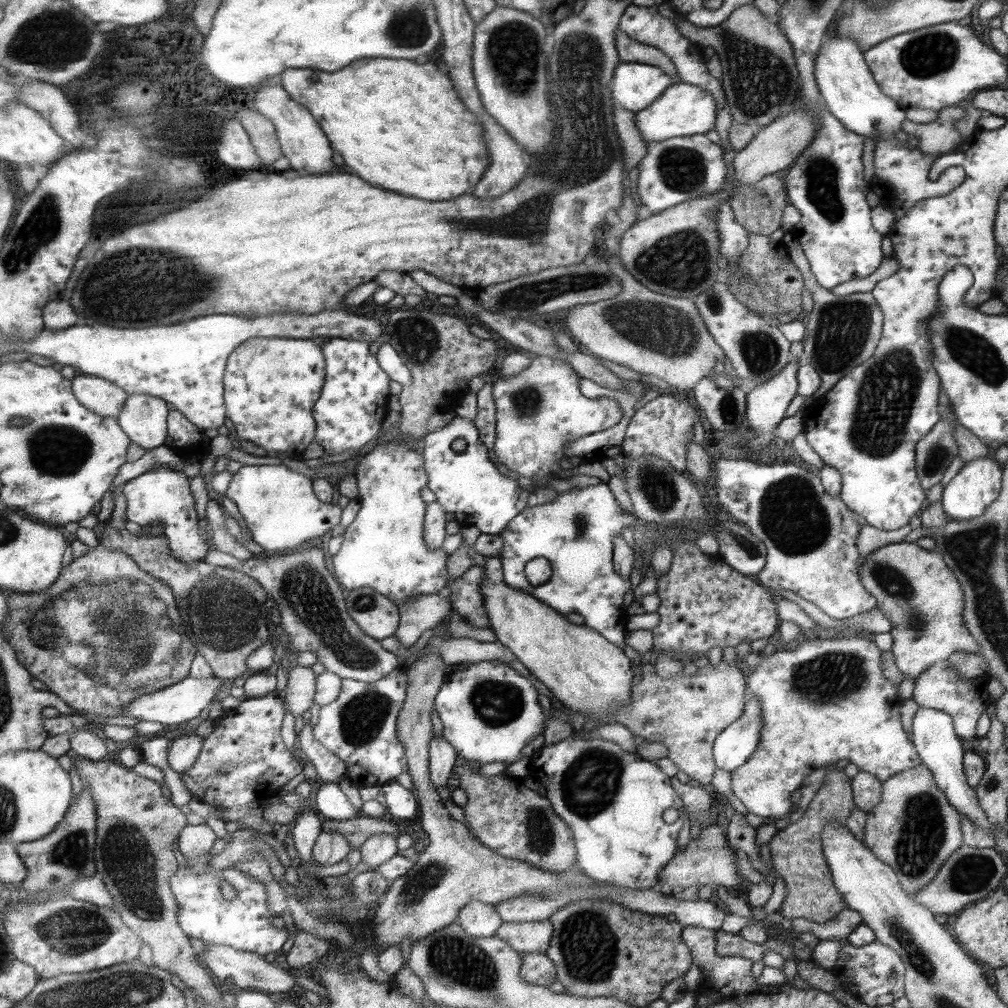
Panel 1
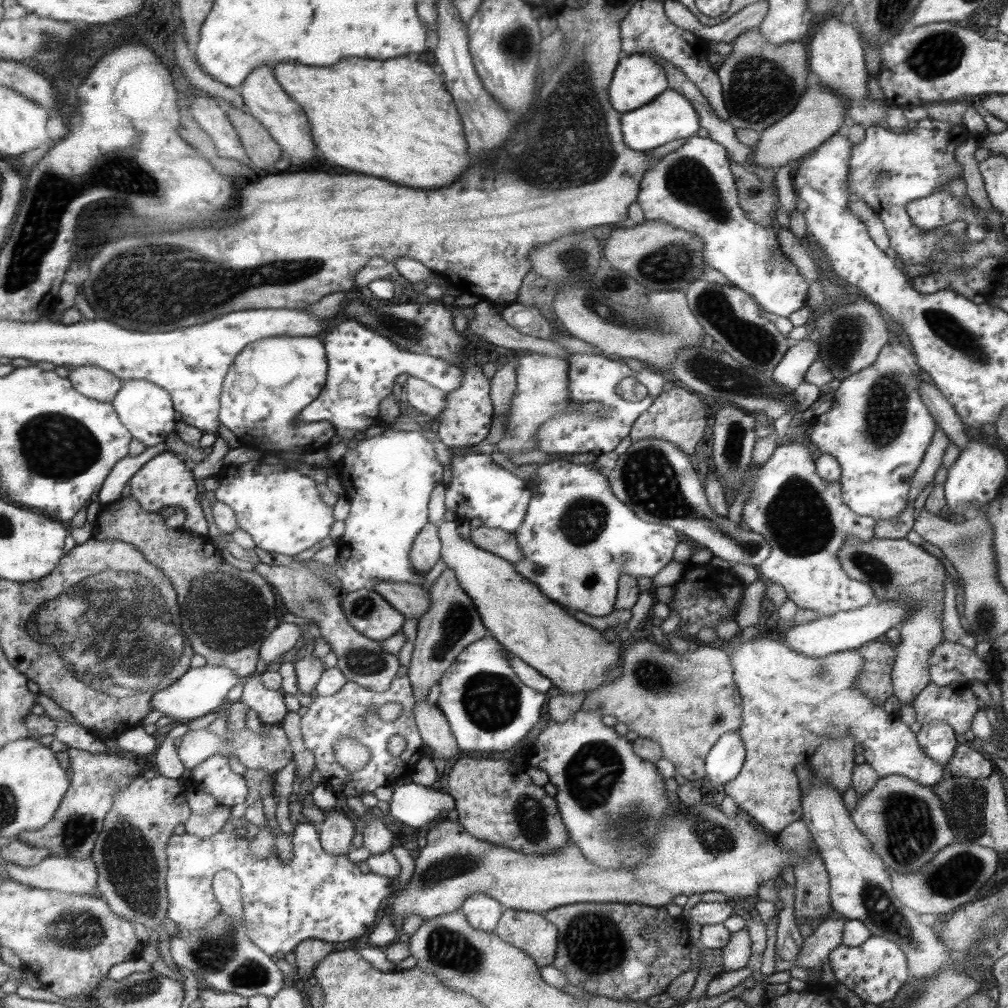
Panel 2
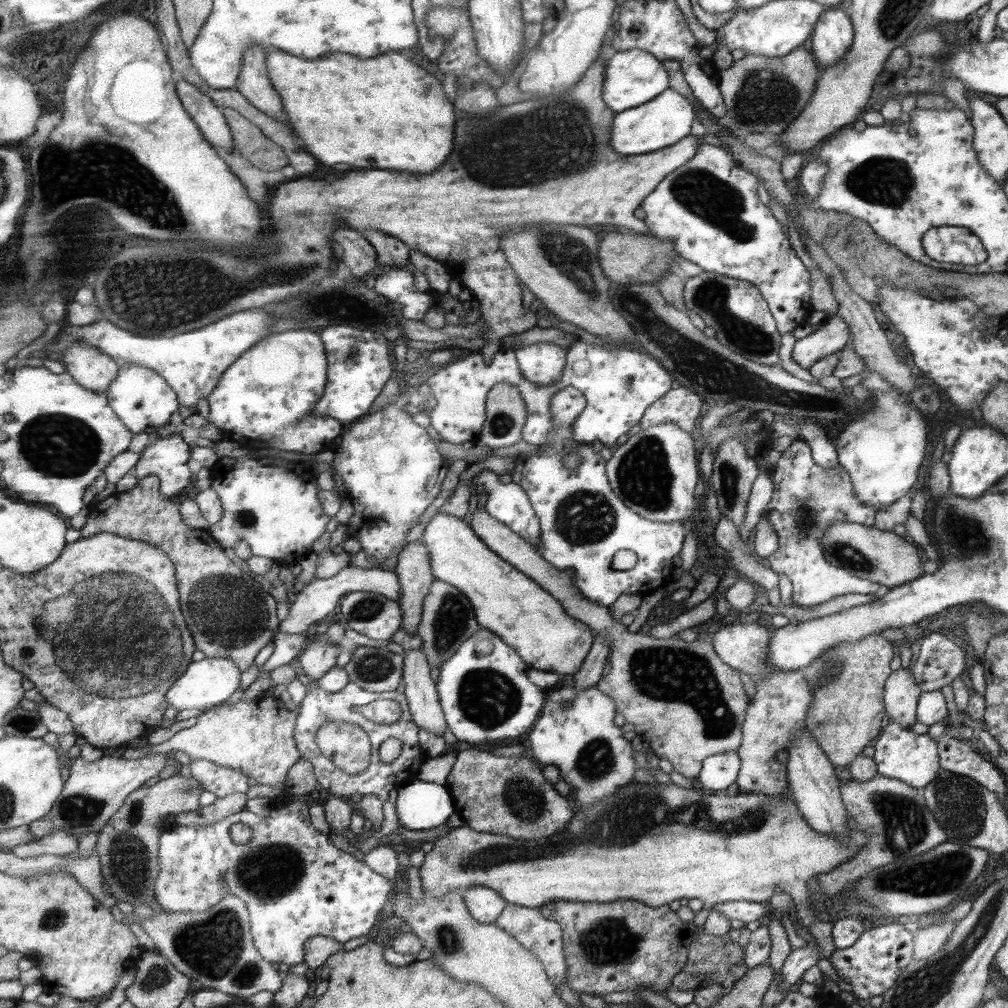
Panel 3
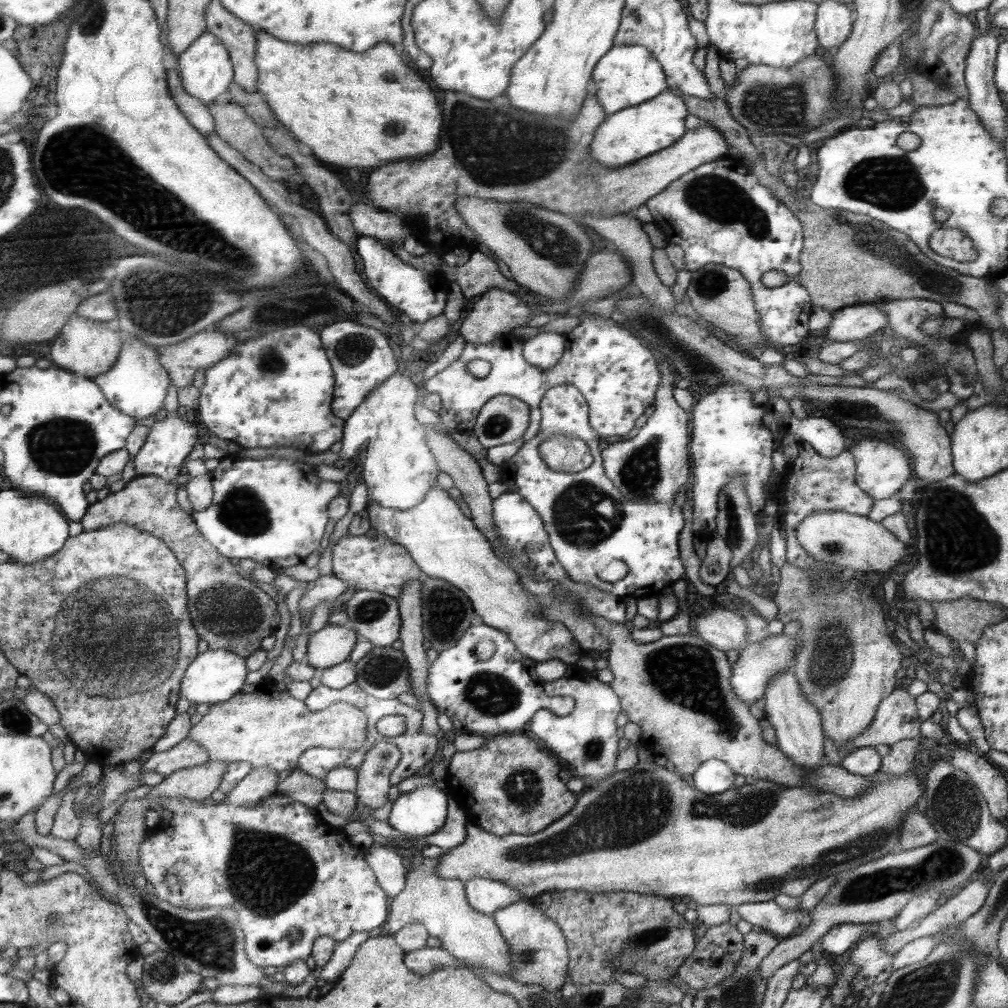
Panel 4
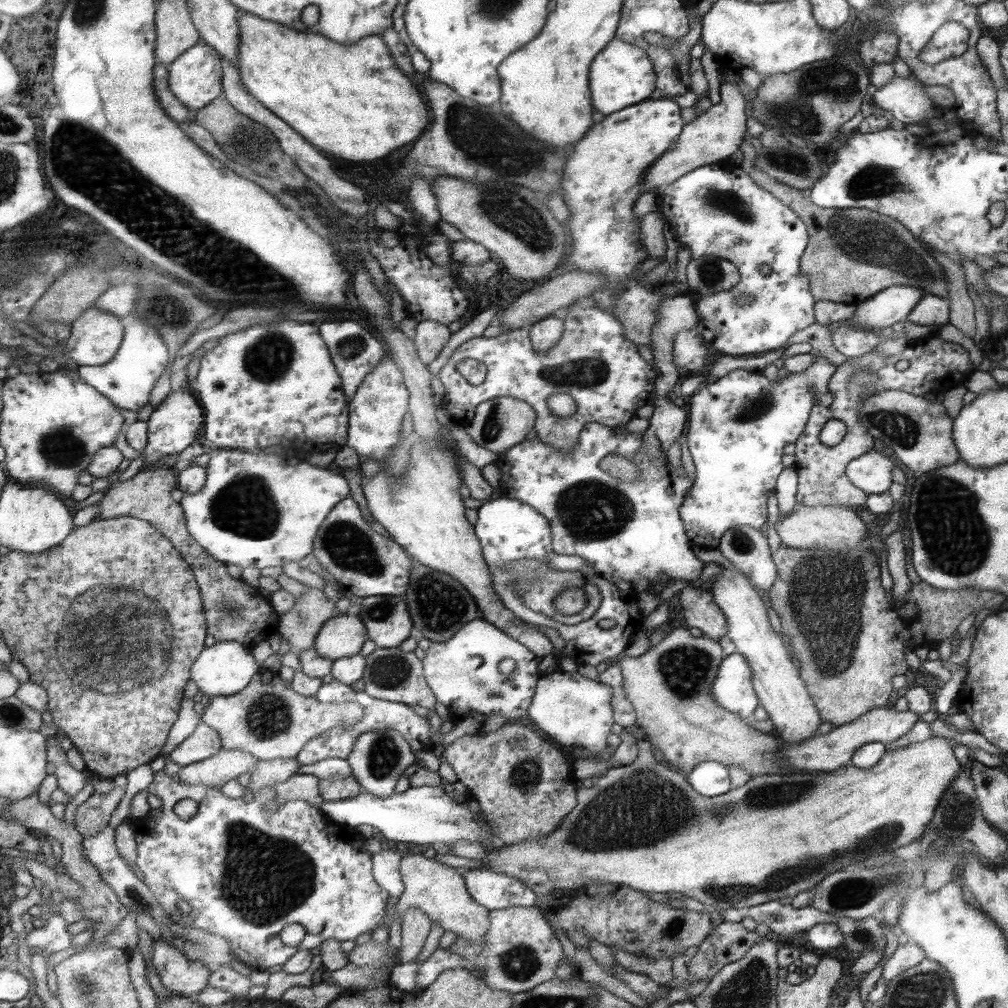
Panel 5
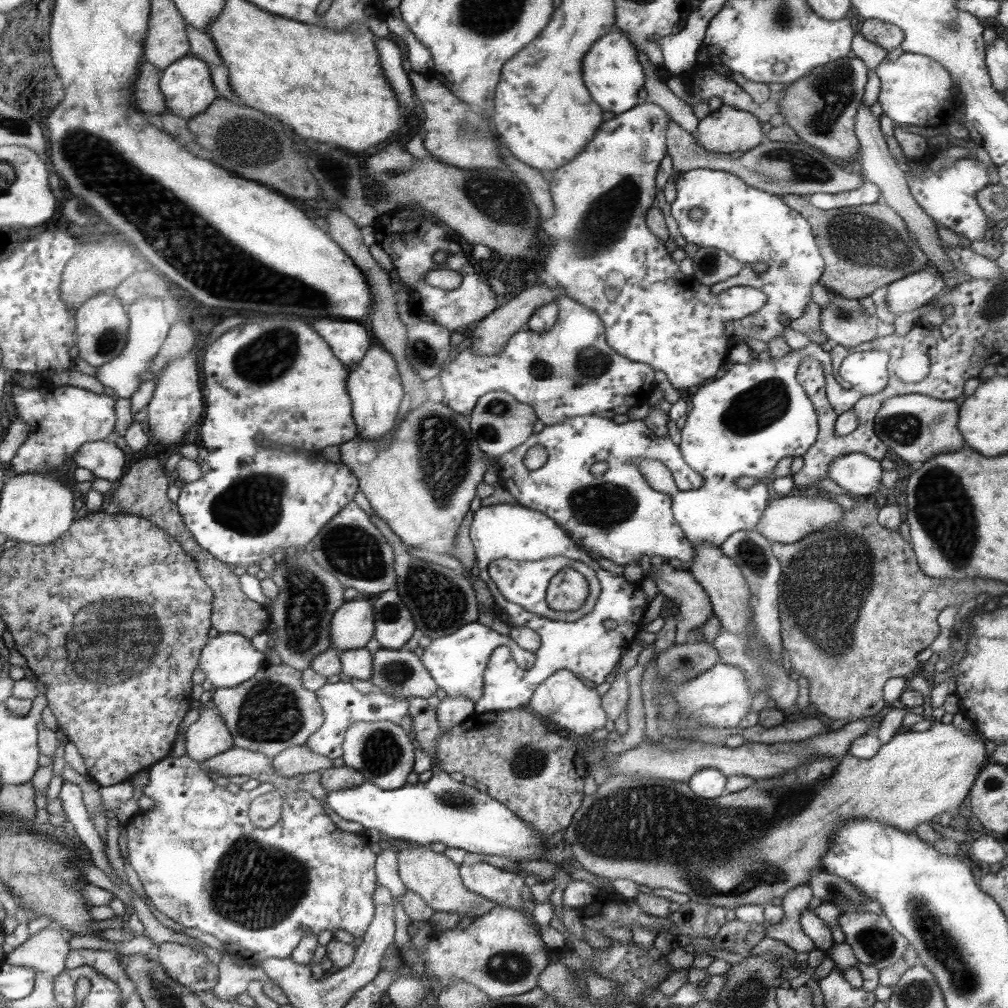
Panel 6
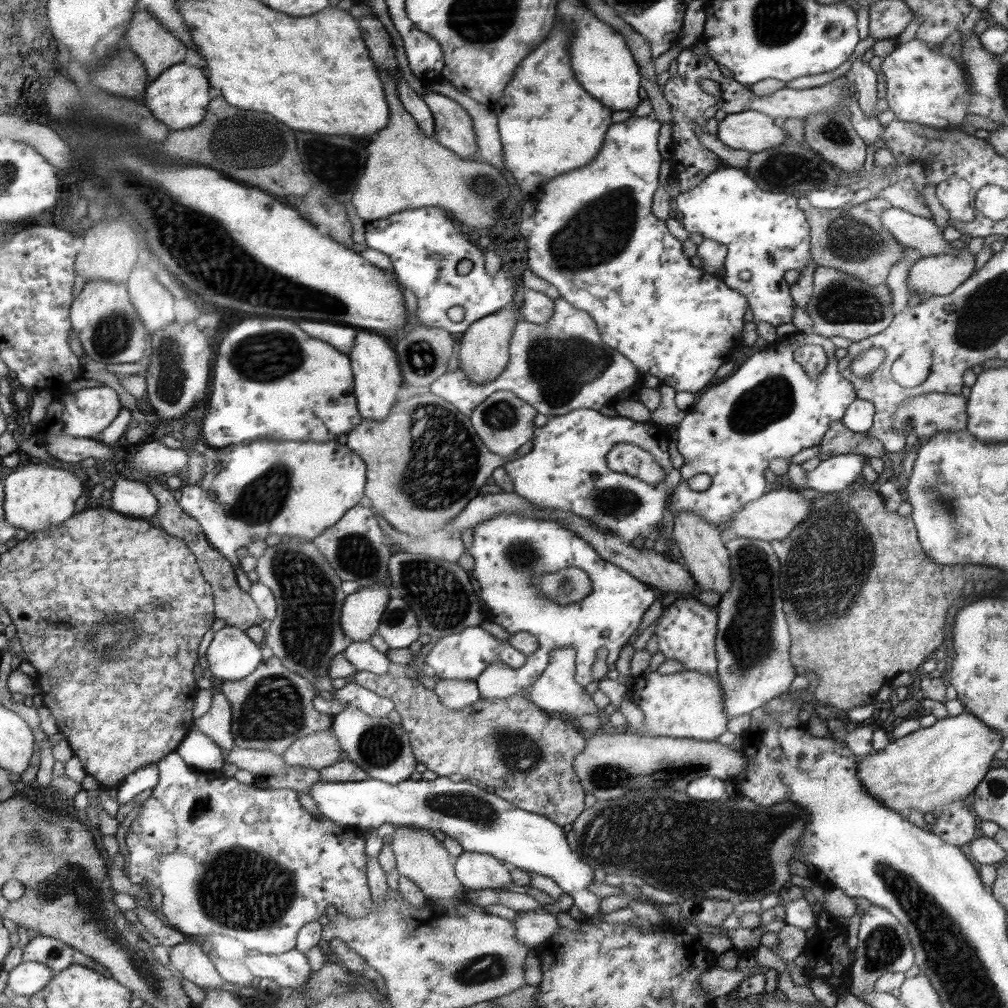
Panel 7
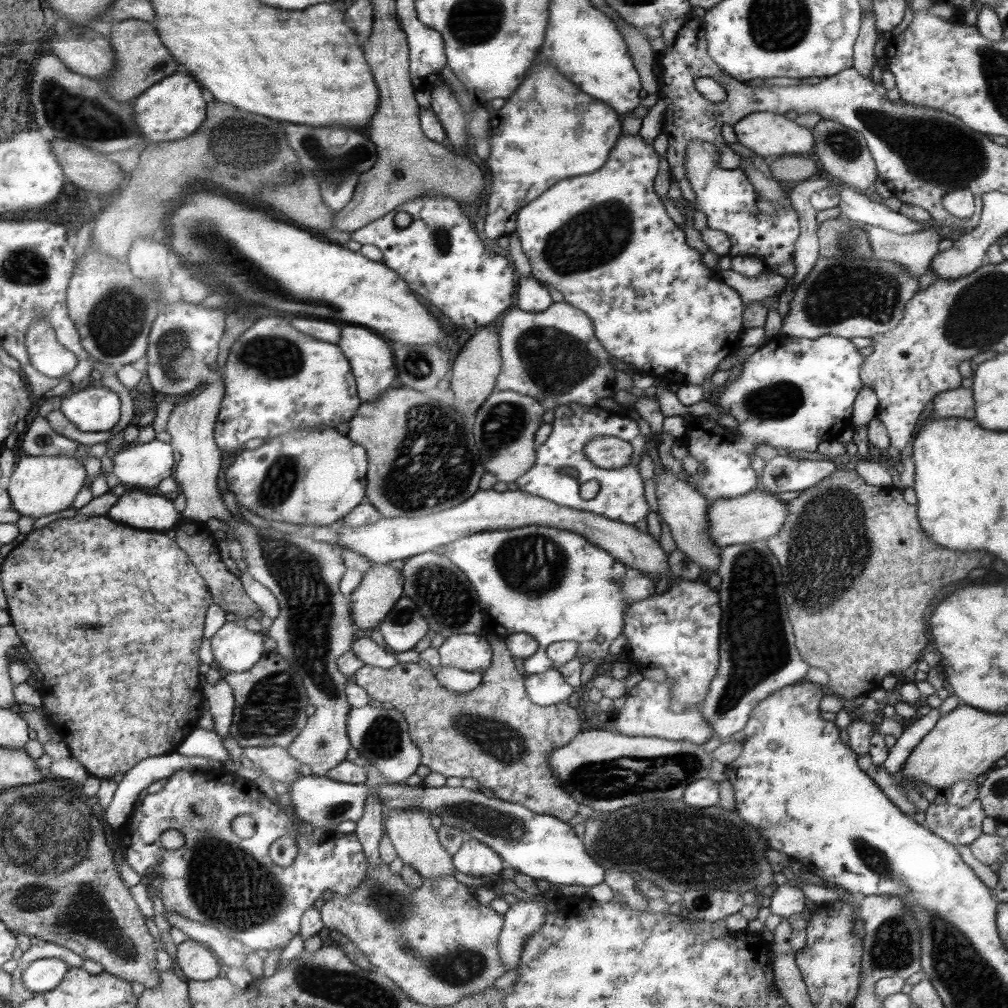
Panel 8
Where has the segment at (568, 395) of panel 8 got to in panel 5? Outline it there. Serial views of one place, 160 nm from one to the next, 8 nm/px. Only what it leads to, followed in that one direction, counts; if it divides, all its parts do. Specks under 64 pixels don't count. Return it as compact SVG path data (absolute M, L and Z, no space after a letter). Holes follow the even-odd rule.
M575 303L568 308L569 313L562 320L564 332L560 342L545 352L532 349L528 327L462 342L434 376L445 388L441 408L458 426L464 426L472 421L476 407L483 402L508 397L528 403L537 414L536 438L561 453L575 449L580 431L589 423L600 423L611 430L625 427L637 408L651 404L654 366L637 353L636 346L625 336L621 322L611 312L595 307L581 309ZM463 359L478 360L485 365L483 383L469 385L455 370L455 364ZM555 393L571 397L576 406L574 415L560 418L551 414L546 399Z

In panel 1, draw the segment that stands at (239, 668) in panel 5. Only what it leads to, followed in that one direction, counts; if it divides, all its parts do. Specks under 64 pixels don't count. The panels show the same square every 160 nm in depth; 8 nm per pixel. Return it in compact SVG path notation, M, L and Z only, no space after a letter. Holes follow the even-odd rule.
M217 676L209 678L193 678L187 677L185 680L177 684L165 687L154 693L147 693L124 706L122 712L125 716L132 716L135 720L151 720L151 722L160 722L164 725L183 724L189 722L193 718L197 718L205 708L211 708L211 704L215 702L217 690L219 690L221 682Z

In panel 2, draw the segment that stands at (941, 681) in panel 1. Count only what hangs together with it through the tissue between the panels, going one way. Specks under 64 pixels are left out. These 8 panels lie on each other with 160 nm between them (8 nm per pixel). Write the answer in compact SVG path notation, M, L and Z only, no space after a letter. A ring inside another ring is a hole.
M931 681L920 690L920 693L913 699L911 704L915 711L916 721L919 723L930 720L945 720L957 734L963 734L969 730L973 714L977 712L977 697L970 691L968 684L960 684L957 681L945 686L937 686Z

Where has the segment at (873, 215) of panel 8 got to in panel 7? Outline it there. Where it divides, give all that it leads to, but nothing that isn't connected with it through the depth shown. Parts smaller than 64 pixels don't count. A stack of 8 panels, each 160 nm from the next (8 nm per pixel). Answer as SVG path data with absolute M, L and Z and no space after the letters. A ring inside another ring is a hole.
M889 207L880 213L882 225L904 248L914 248L922 257L954 254L954 248L943 239L933 220Z

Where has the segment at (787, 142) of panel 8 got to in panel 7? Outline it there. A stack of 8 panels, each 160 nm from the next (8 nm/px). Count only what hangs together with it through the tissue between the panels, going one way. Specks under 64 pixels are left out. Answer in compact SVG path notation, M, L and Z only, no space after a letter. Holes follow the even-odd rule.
M754 110L726 114L717 123L717 140L733 150L761 152L787 140L782 128L773 125L773 118Z

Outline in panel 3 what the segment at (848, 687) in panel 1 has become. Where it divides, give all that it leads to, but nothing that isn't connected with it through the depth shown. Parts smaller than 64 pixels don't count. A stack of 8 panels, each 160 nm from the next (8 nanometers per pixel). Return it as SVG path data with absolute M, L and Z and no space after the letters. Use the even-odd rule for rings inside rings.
M745 619L738 625L722 625L719 627L718 631L715 631L712 636L712 645L714 646L714 650L716 654L723 660L725 664L728 664L729 667L732 667L735 671L741 671L743 674L747 674L747 676L751 676L753 682L755 682L755 692L753 692L753 696L751 696L751 700L748 702L747 710L744 714L744 724L741 725L741 734L743 735L740 740L740 745L736 748L736 753L740 758L740 769L738 770L738 775L736 781L734 782L737 785L738 794L749 794L750 792L754 792L755 794L763 794L764 796L768 796L768 798L776 798L776 796L780 796L780 798L788 798L791 797L791 790L789 788L788 775L786 766L779 763L775 759L775 753L779 752L779 750L788 750L788 746L790 746L790 742L792 742L792 734L794 734L794 730L798 730L800 726L804 726L806 724L806 713L808 712L810 702L812 702L812 688L808 680L804 677L804 674L801 673L800 670L795 672L779 672L779 670L775 670L773 666L767 666L768 660L768 642L770 642L771 634L767 633L767 629L763 626L758 625L751 619ZM891 722L878 734L877 741L873 745L872 759L876 763L877 774L896 778L908 783L914 789L927 786L939 773L939 751L936 749L936 741L926 734L913 734L896 722Z

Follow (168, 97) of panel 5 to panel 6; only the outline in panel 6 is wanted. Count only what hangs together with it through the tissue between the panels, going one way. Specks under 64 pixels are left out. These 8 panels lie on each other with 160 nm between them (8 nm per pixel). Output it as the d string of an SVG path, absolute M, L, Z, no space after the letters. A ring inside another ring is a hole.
M144 61L132 94L136 105L153 118L169 113L167 97L161 88L164 71L149 61Z

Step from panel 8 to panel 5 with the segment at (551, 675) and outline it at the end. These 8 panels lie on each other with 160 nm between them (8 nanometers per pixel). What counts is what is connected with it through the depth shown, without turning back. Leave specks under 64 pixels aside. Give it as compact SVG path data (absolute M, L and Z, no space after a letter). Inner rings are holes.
M558 670L540 678L526 720L541 730L549 740L561 746L583 748L586 758L594 758L607 746L607 736L614 721L612 688L578 674Z

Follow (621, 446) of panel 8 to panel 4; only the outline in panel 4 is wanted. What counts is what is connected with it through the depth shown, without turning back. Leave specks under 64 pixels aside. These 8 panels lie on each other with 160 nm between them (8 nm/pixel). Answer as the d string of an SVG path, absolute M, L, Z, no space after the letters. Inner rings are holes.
M733 383L733 385L726 385L723 387L717 387L712 393L707 394L705 397L699 399L697 401L697 405L693 406L693 409L691 410L691 436L689 439L689 445L688 445L688 452L690 454L690 462L693 463L693 486L691 490L691 494L693 495L693 508L692 508L692 525L691 530L694 534L697 534L697 532L701 532L703 536L706 536L707 538L713 534L713 530L716 530L716 500L717 495L720 492L720 488L731 478L731 477L741 477L742 481L744 482L744 489L746 490L746 493L748 494L748 498L750 500L750 506L753 510L753 513L758 514L759 522L763 522L763 512L761 512L761 508L763 508L763 504L765 504L765 497L771 498L776 494L775 488L768 488L768 494L764 494L764 482L768 479L769 473L771 472L771 454L775 452L775 448L779 446L779 436L777 435L777 430L781 432L781 426L779 426L779 420L781 418L787 418L787 417L781 417L781 415L777 415L777 413L772 411L772 408L769 404L766 405L760 405L755 406L752 404L752 392L749 392L748 387L743 387L743 385L737 385L737 383Z

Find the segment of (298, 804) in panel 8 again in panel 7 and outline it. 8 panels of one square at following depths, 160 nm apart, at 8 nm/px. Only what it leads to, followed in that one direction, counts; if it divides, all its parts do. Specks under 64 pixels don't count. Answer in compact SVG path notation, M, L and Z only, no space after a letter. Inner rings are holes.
M435 777L433 780L407 779L398 782L395 786L372 778L357 782L317 781L307 793L317 803L317 808L324 818L337 822L338 825L366 830L366 828L377 828L388 822L393 827L408 826L429 832L440 830L445 837L454 838L465 852L488 854L500 859L509 868L519 868L527 874L533 872L539 876L547 876L562 890L564 901L575 915L588 918L598 911L597 898L587 890L587 886L593 883L593 868L581 862L579 855L575 856L569 850L563 838L563 829L551 819L521 810L520 807L505 802L505 799L474 782L468 780L453 782L448 777Z

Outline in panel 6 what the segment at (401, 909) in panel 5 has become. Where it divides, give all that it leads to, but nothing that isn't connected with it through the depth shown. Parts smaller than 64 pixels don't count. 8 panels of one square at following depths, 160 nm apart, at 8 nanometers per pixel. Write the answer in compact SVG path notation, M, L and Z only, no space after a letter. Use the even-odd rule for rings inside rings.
M409 842L409 848L398 852L396 859L398 876L403 886L405 886L406 891L417 894L423 900L423 903L429 906L434 912L457 913L461 917L472 916L474 920L489 913L489 910L493 908L511 908L511 910L521 912L529 920L531 926L537 926L531 913L524 911L523 907L497 905L497 903L493 903L469 891L461 882L459 866L442 853L431 851L427 845Z

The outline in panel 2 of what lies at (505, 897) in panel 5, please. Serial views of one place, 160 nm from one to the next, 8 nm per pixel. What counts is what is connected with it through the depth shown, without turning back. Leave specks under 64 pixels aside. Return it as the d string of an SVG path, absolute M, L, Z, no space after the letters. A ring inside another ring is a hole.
M476 893L465 899L460 910L465 915L469 927L483 931L483 933L492 933L496 930L497 923L505 909L496 899Z

